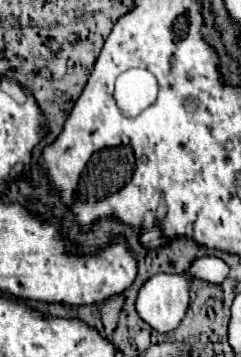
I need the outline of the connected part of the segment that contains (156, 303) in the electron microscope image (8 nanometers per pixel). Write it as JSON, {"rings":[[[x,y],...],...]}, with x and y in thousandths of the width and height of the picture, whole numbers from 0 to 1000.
{"rings":[[[888,717],[813,723],[788,739],[788,751],[772,762],[755,762],[755,768],[647,768],[647,773],[614,779],[589,796],[589,807],[573,818],[573,835],[564,835],[564,868],[573,868],[581,891],[598,902],[614,902],[656,930],[705,930],[714,919],[730,919],[747,908],[747,896],[763,891],[772,868],[780,868],[797,784],[822,784],[822,756],[880,745],[880,723]]]}

